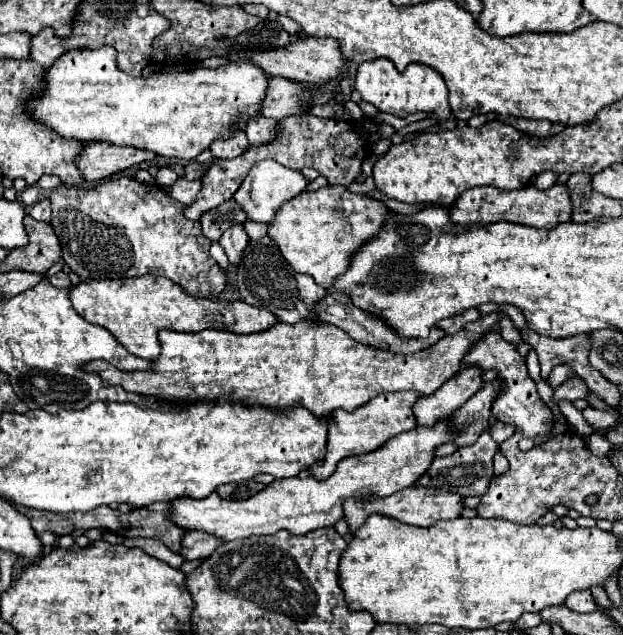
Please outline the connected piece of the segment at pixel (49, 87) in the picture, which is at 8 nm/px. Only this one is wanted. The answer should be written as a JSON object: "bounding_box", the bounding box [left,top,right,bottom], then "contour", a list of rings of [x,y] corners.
{"bounding_box":[27,45,267,159],"contour":[[[103,45],[99,49],[73,49],[63,53],[47,71],[45,71],[45,79],[43,79],[43,89],[37,95],[37,99],[29,99],[29,107],[27,107],[27,115],[31,119],[41,121],[43,125],[49,125],[57,135],[63,135],[67,139],[79,139],[79,141],[107,141],[107,143],[115,143],[115,145],[131,145],[137,149],[147,149],[155,155],[163,155],[163,157],[177,157],[177,159],[195,159],[203,149],[207,149],[211,145],[211,141],[215,139],[225,139],[229,137],[229,129],[233,125],[239,125],[239,121],[249,121],[253,117],[259,117],[259,103],[265,95],[265,87],[267,87],[267,75],[253,63],[227,63],[219,69],[191,69],[191,71],[182,72],[161,72],[151,73],[149,77],[131,77],[127,73],[123,73],[117,67],[117,51],[109,45]]]}

